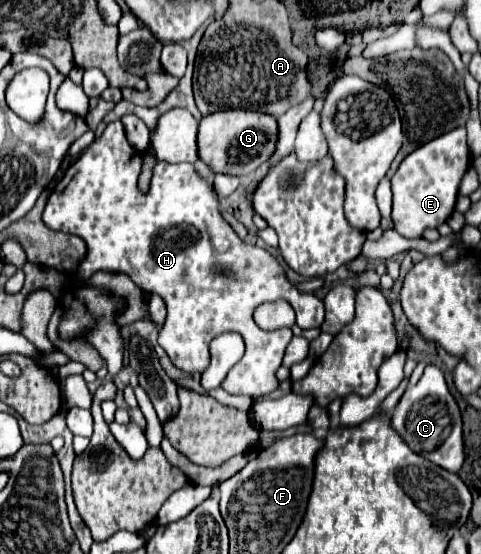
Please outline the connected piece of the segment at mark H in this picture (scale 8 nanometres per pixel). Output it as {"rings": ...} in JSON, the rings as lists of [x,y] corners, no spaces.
{"rings":[[[113,121],[107,125],[101,139],[91,143],[83,151],[79,161],[67,169],[65,177],[57,183],[55,191],[51,193],[43,213],[45,225],[55,231],[77,235],[87,243],[87,257],[79,265],[75,279],[89,279],[97,271],[125,273],[143,291],[153,291],[159,297],[163,297],[167,305],[167,319],[163,329],[159,331],[159,345],[167,351],[173,365],[187,373],[199,373],[209,365],[209,343],[215,335],[227,331],[241,333],[247,343],[247,353],[233,367],[233,371],[229,371],[221,387],[231,395],[243,393],[249,397],[267,395],[275,391],[279,387],[275,373],[281,367],[289,335],[285,335],[285,329],[279,329],[275,333],[261,331],[253,321],[255,307],[265,301],[285,299],[289,303],[295,303],[295,311],[299,311],[299,327],[313,329],[321,327],[323,323],[323,301],[317,299],[313,293],[299,291],[287,279],[283,267],[267,249],[243,243],[237,237],[237,233],[229,229],[229,223],[219,213],[217,191],[203,181],[203,177],[193,169],[191,163],[171,165],[157,161],[147,193],[143,193],[137,187],[141,167],[143,153],[127,141],[123,123]]]}

